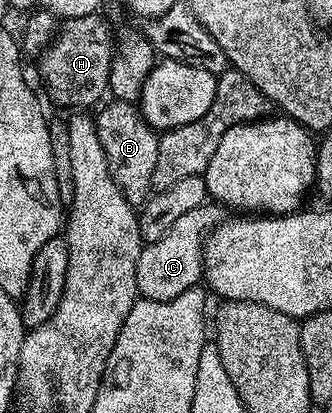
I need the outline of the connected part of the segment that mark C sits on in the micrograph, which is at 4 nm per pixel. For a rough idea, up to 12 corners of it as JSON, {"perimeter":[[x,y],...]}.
{"perimeter":[[215,201],[141,246],[136,290],[166,301],[197,286],[204,240],[226,218]]}

